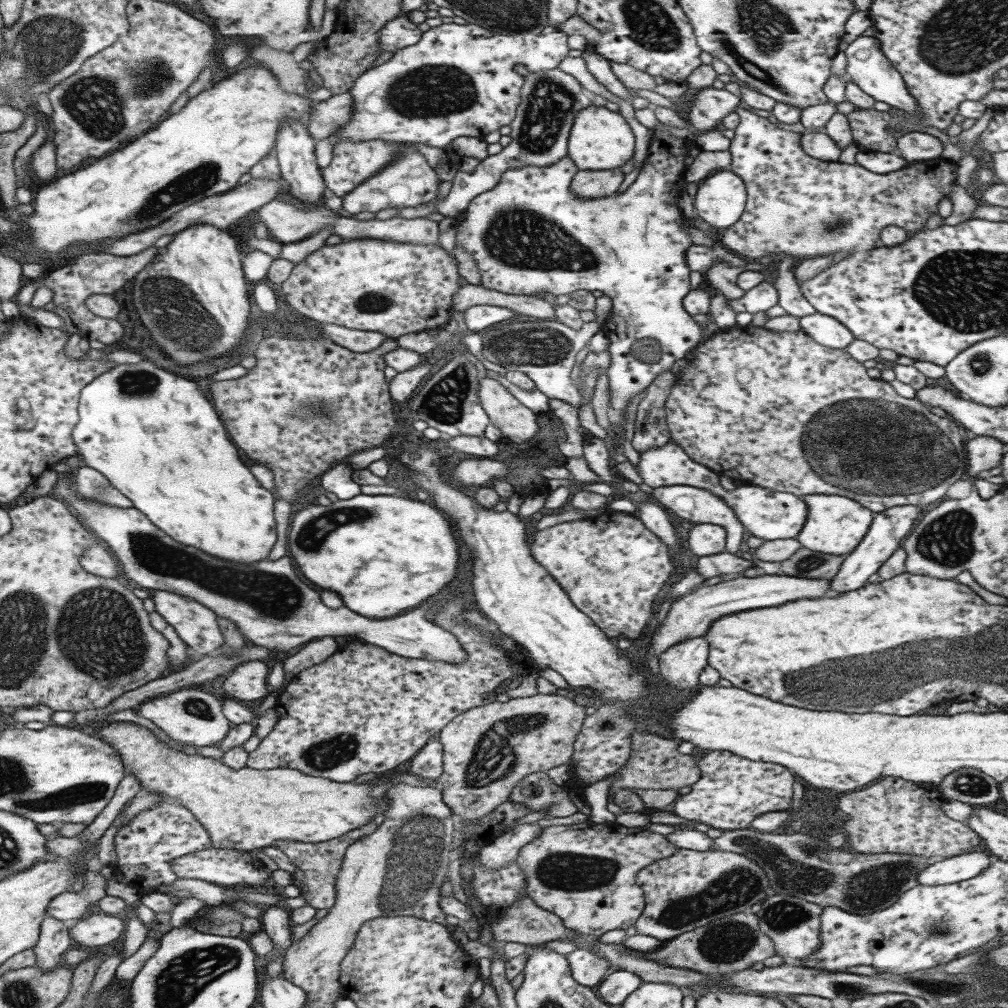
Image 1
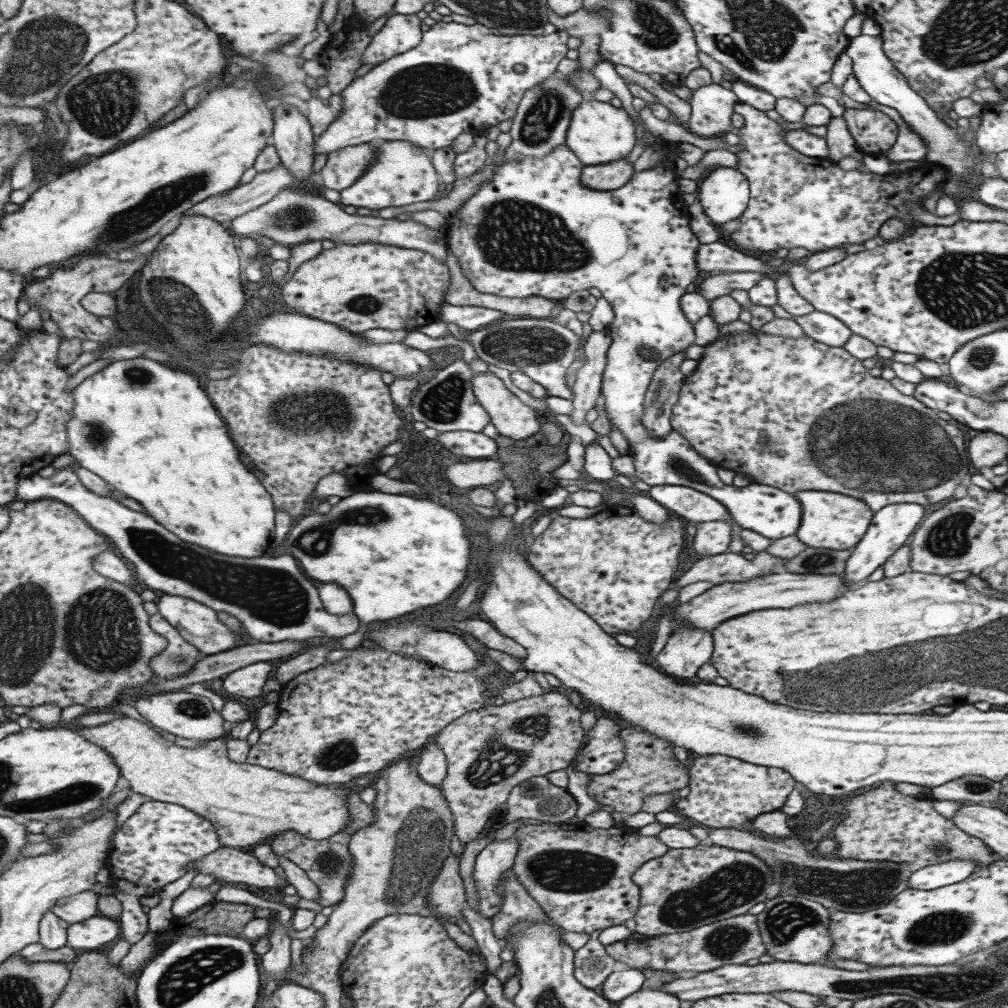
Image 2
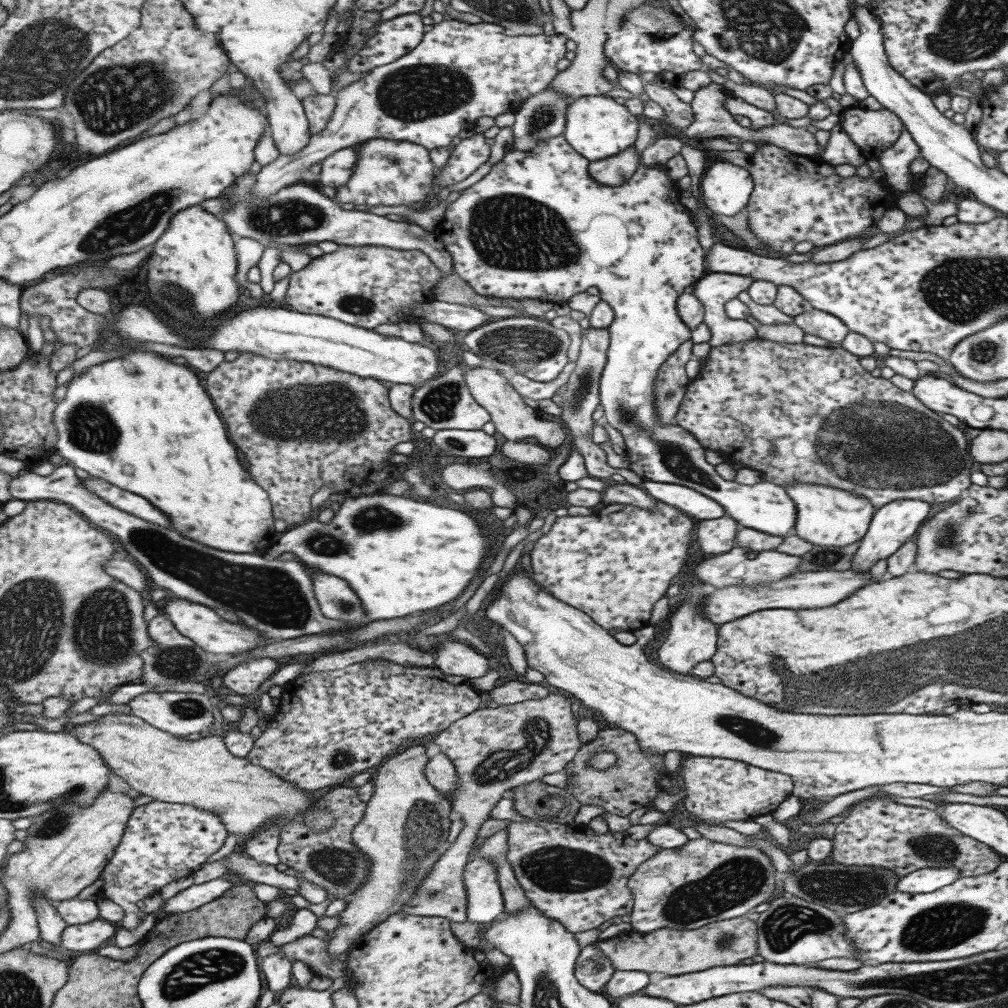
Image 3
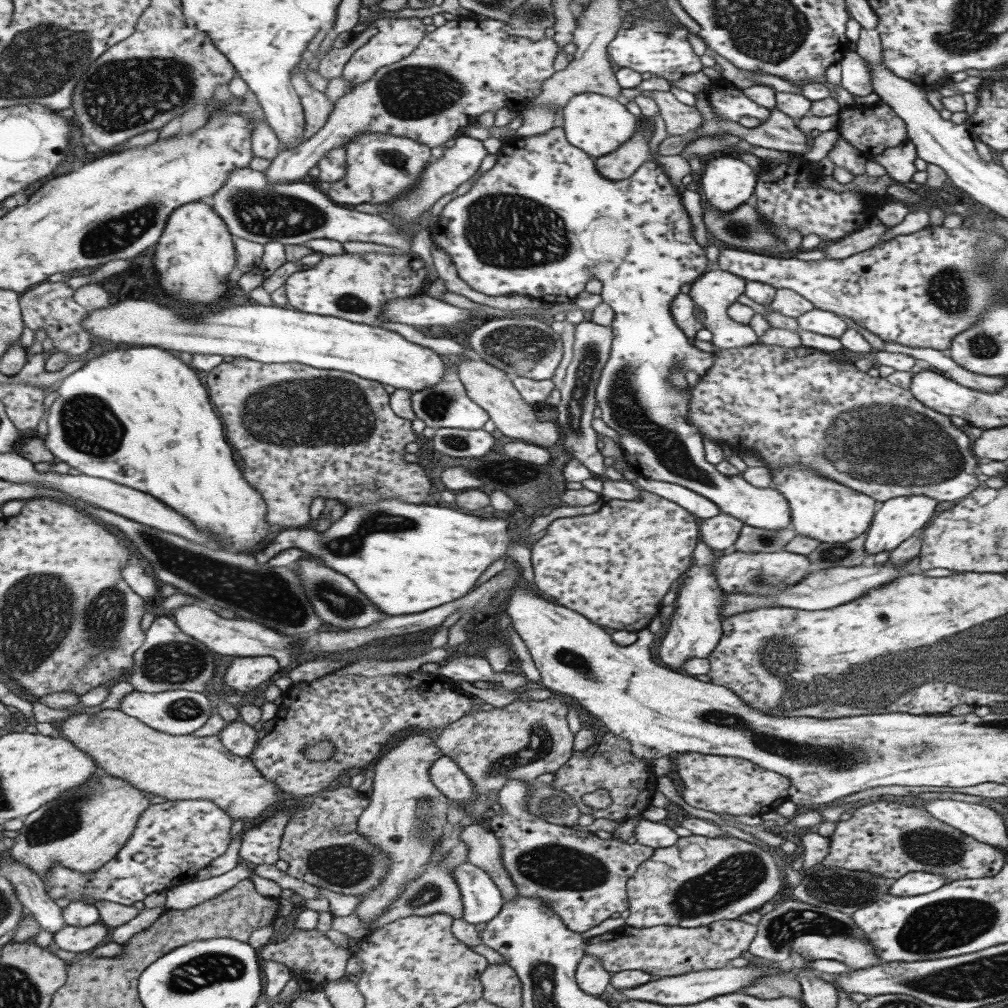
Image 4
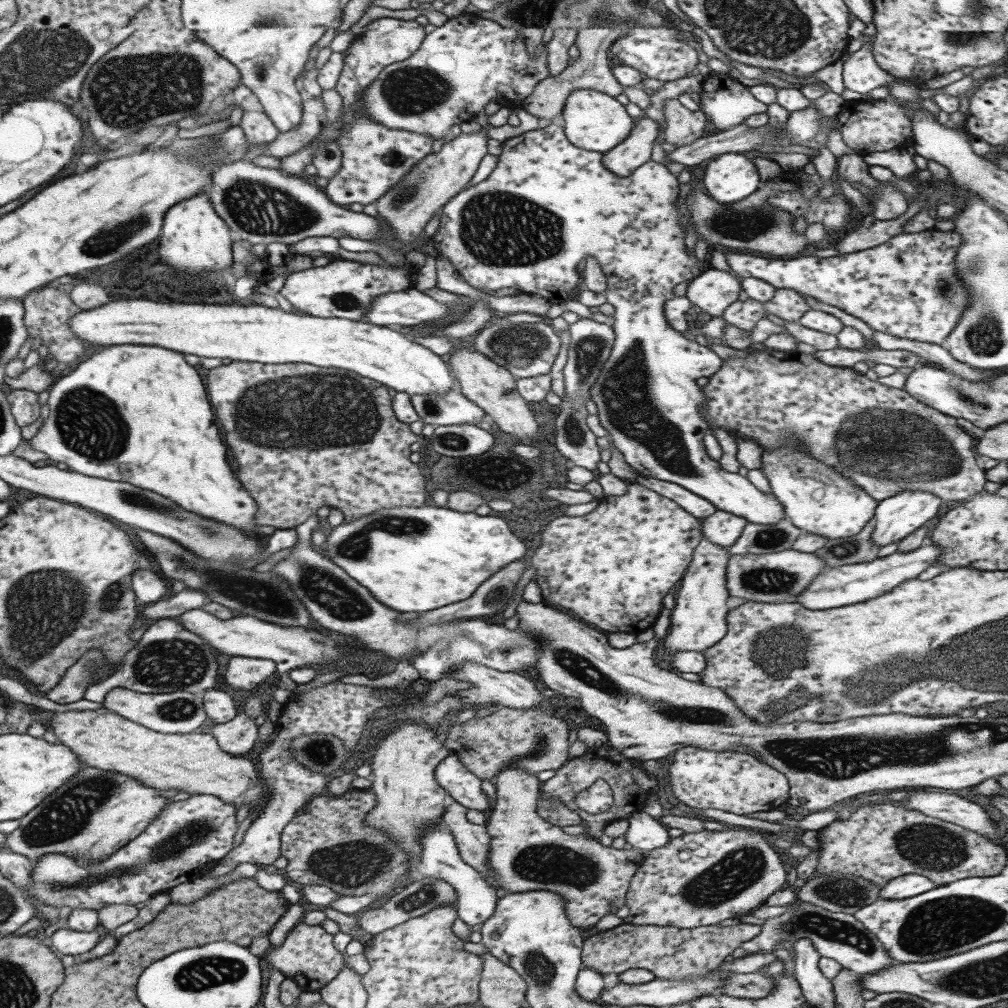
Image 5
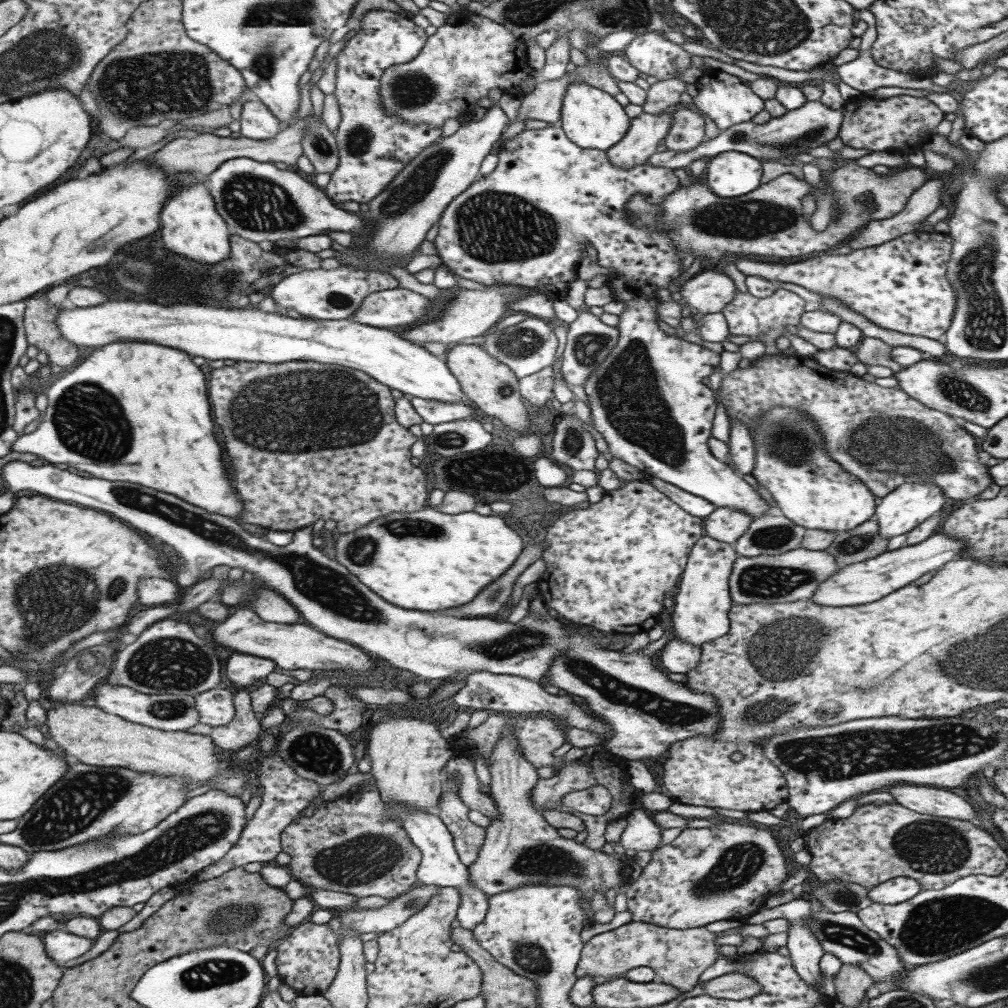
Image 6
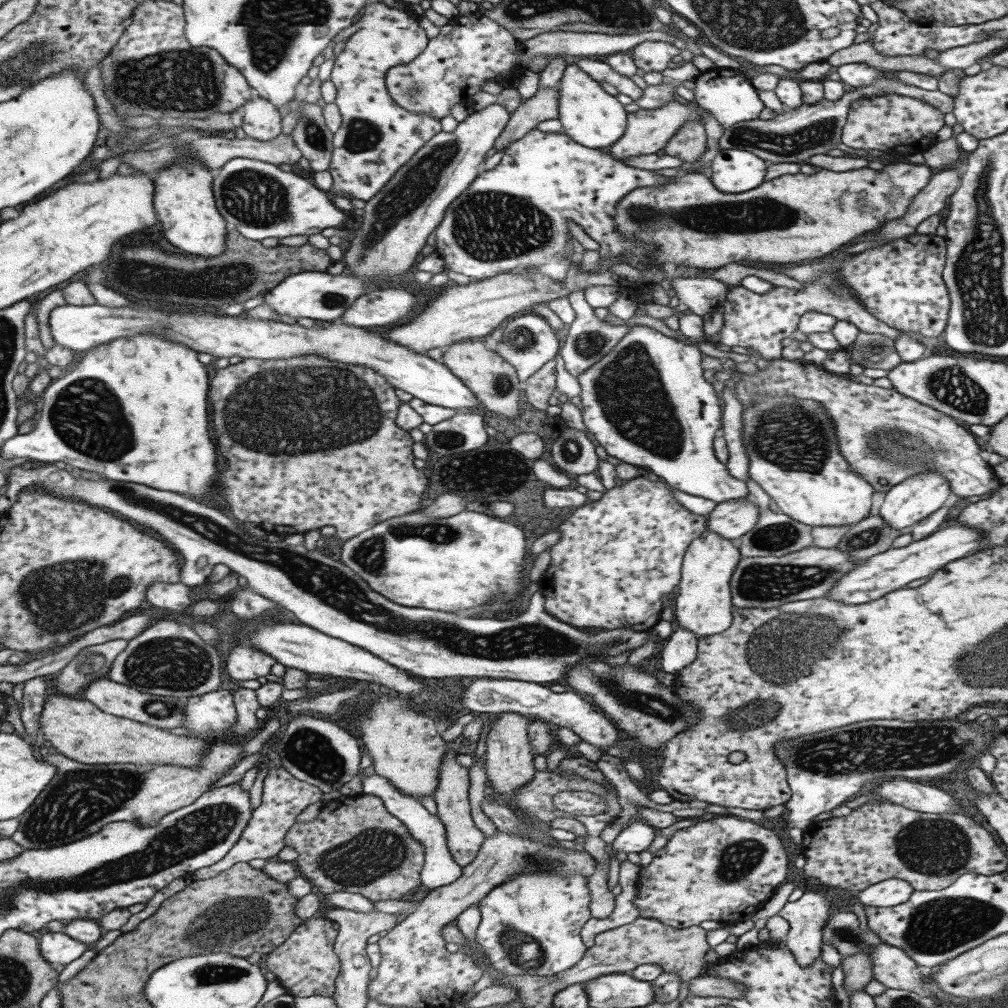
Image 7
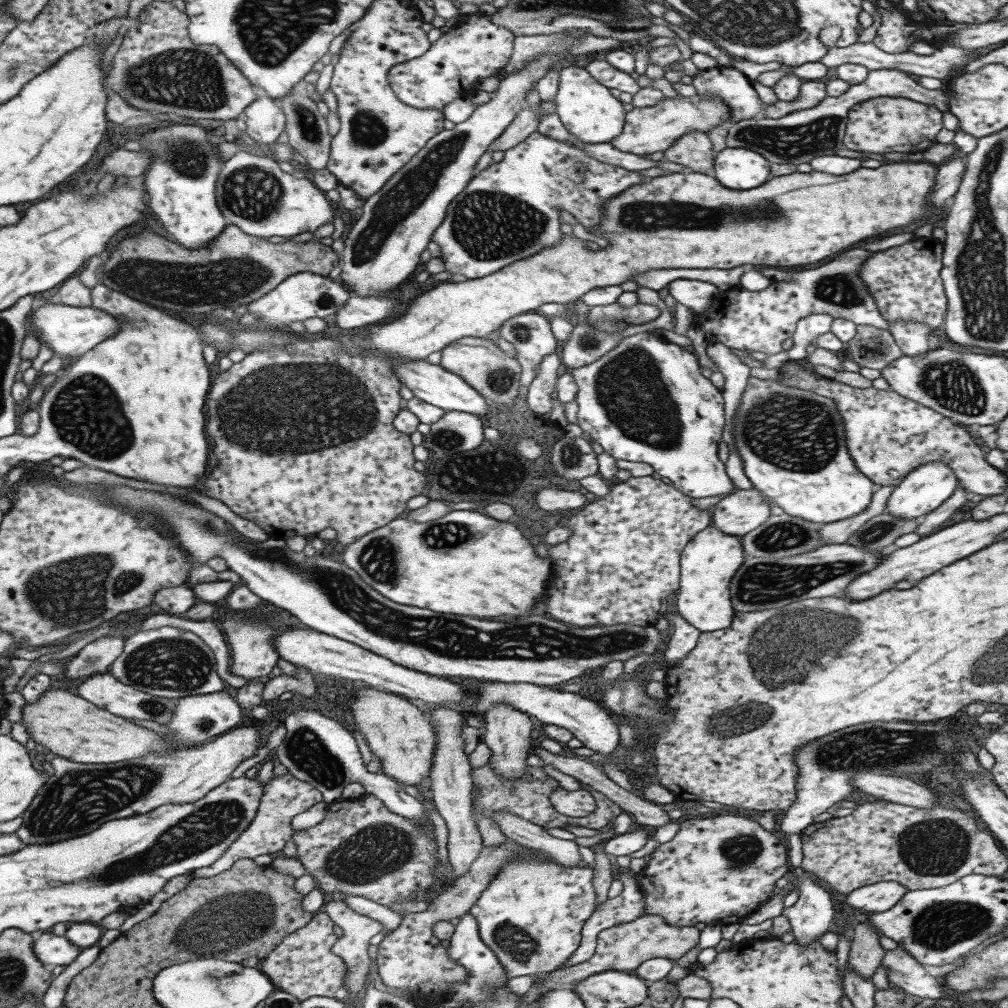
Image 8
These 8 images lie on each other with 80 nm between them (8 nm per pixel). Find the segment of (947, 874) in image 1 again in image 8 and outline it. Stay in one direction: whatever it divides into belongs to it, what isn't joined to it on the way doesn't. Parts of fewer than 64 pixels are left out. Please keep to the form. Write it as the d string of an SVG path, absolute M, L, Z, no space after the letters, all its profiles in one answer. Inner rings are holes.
M893 880L879 881L848 892L844 902L860 916L865 916L871 912L885 912L898 902L905 891L902 884Z

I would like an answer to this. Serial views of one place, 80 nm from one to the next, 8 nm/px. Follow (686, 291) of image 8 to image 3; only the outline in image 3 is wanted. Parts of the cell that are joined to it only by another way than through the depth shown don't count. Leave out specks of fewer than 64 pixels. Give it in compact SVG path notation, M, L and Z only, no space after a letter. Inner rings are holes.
M705 272L704 275L693 283L693 296L700 300L703 307L703 324L707 326L710 332L709 346L723 346L724 344L733 344L734 342L745 342L756 337L756 330L749 326L745 319L737 320L727 318L724 311L724 302L737 298L741 292L746 292L747 287L753 282L748 276L739 274L729 274L724 272Z

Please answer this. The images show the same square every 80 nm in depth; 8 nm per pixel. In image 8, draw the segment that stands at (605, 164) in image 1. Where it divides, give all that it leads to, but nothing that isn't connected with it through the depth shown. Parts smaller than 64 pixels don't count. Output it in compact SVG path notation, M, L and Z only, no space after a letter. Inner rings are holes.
M568 66L558 72L558 87L553 101L555 114L577 140L584 143L609 143L621 132L625 116L622 103L583 67Z

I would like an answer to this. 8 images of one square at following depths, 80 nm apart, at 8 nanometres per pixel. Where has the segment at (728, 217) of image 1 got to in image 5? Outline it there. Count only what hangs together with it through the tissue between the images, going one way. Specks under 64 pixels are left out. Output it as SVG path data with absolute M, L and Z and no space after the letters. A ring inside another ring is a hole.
M725 153L709 159L702 182L705 192L721 204L741 200L761 184L751 156L742 153Z

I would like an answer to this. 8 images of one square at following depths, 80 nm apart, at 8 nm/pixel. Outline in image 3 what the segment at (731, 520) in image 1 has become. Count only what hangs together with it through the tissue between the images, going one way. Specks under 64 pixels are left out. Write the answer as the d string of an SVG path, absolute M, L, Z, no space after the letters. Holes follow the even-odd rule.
M643 480L639 487L651 499L663 501L677 507L681 514L689 516L695 522L713 520L725 516L723 508L711 500L689 488L679 484L661 484Z

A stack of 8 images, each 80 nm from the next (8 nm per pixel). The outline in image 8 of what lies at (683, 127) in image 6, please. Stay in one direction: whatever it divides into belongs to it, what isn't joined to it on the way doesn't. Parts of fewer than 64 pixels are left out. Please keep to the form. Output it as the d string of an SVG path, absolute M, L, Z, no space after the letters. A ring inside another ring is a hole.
M688 132L680 136L667 150L664 150L664 156L669 162L687 166L693 172L710 173L715 152L711 150L711 143L707 139L705 132Z

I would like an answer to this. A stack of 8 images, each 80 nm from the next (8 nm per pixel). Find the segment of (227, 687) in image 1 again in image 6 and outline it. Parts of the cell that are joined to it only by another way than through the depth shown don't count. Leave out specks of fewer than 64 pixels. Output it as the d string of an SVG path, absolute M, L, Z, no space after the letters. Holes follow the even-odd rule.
M232 652L225 661L225 676L233 684L246 688L259 678L271 674L275 666L269 659Z

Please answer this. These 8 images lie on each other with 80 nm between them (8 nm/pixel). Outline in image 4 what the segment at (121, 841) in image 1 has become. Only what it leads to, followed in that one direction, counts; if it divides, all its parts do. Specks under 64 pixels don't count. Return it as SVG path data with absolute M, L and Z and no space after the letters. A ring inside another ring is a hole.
M172 800L150 804L137 819L136 827L117 854L89 877L55 863L45 883L49 898L68 898L70 902L82 902L84 896L93 900L107 900L125 906L143 900L151 892L168 891L174 886L187 883L198 870L205 868L214 858L221 856L228 847L232 820L211 800Z

